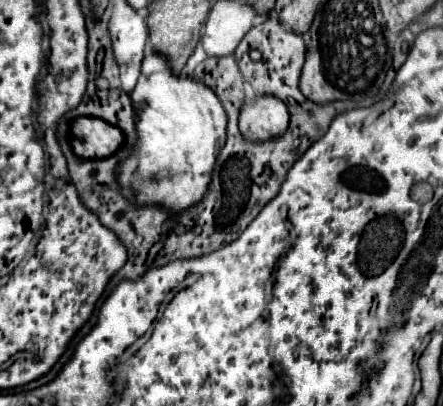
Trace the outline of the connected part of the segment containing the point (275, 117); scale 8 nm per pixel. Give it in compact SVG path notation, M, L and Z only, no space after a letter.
M271 95L255 97L253 105L245 103L239 117L239 131L247 141L269 141L289 127L287 107Z

